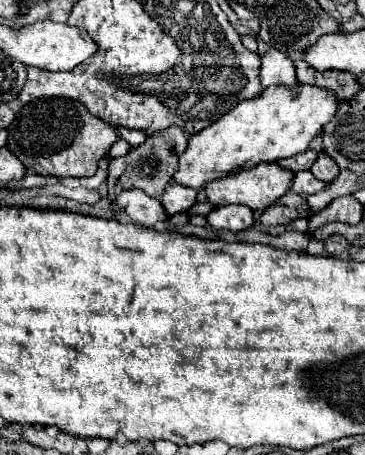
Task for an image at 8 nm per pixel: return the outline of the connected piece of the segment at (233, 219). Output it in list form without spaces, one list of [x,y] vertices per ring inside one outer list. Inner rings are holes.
[[[222,205],[208,215],[208,223],[224,231],[244,231],[254,225],[254,211],[244,205]]]

